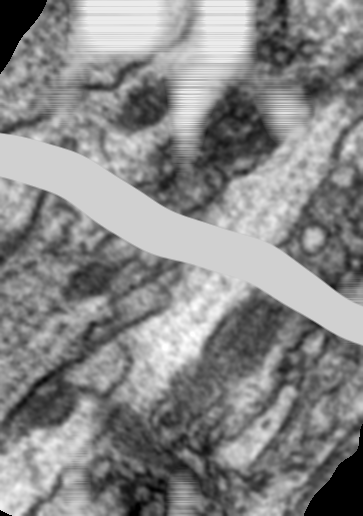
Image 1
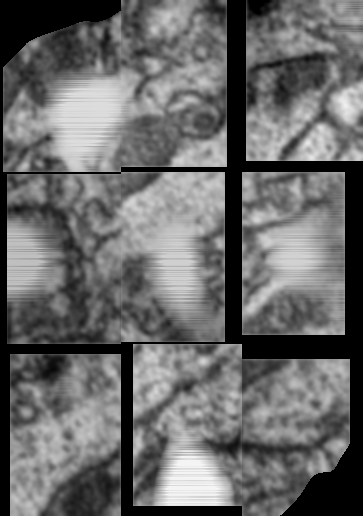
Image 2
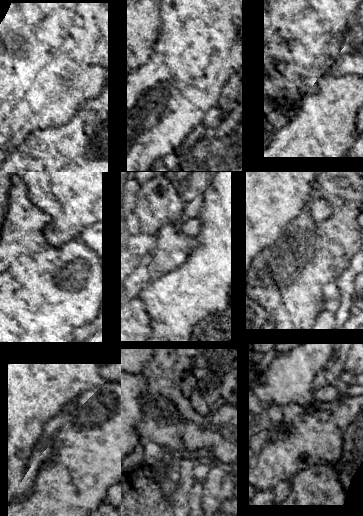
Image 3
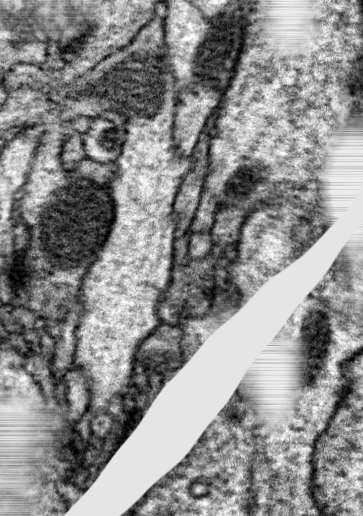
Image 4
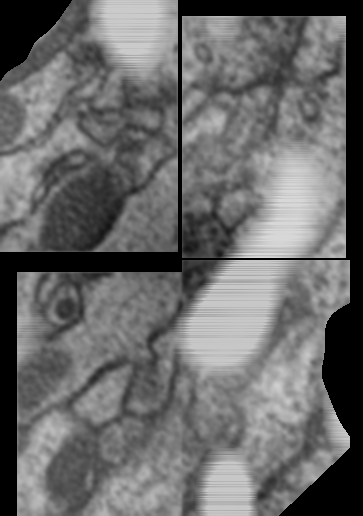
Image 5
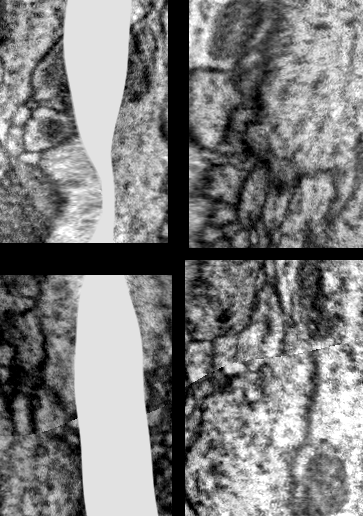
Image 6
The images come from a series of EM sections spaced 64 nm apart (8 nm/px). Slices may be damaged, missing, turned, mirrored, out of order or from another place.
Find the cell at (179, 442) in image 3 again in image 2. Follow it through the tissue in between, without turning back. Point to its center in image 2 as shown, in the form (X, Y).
(190, 198)

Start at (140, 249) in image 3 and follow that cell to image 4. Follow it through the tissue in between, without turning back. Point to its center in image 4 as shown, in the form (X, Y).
(198, 245)

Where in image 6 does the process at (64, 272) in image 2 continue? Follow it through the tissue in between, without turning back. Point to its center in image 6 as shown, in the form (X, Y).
(49, 417)

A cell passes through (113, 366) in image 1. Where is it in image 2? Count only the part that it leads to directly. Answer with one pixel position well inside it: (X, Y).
(317, 149)

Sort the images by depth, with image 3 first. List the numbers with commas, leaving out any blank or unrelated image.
3, 1, 4, 6, 5, 2

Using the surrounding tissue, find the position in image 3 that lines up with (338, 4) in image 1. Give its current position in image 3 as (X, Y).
(307, 25)

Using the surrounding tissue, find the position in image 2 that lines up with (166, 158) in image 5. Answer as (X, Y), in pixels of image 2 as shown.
(95, 249)

